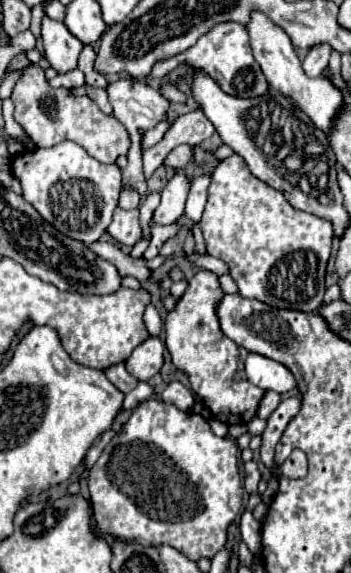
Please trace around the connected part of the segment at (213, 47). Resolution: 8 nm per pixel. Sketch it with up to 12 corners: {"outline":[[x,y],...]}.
{"outline":[[220,23],[184,53],[156,61],[208,73],[224,93],[260,97],[268,83],[240,23]]}

